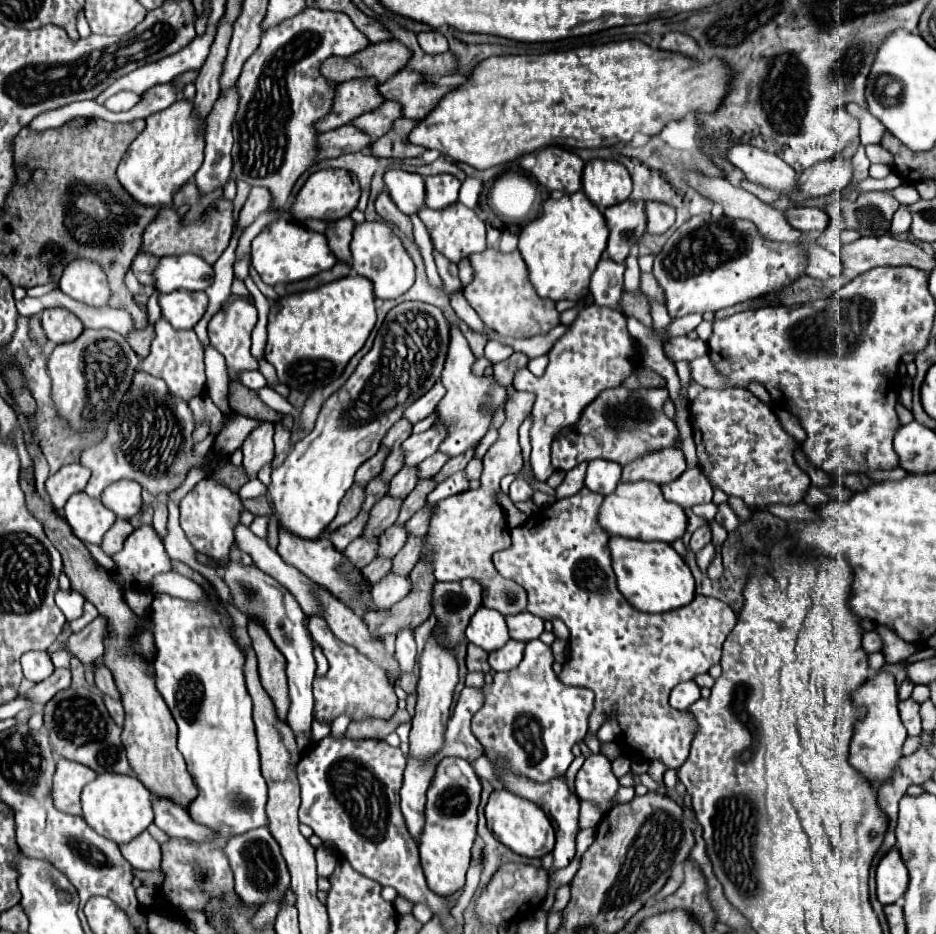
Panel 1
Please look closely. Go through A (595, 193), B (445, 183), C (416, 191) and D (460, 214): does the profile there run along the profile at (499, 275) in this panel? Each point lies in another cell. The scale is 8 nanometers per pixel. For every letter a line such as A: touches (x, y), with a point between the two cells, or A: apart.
A: apart
B: apart
C: apart
D: touches (477, 252)

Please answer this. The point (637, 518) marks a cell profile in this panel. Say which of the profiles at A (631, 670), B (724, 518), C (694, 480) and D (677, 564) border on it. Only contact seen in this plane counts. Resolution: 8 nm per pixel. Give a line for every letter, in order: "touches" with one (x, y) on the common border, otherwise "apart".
A: touches (597, 518)
B: apart
C: touches (670, 500)
D: touches (639, 539)

